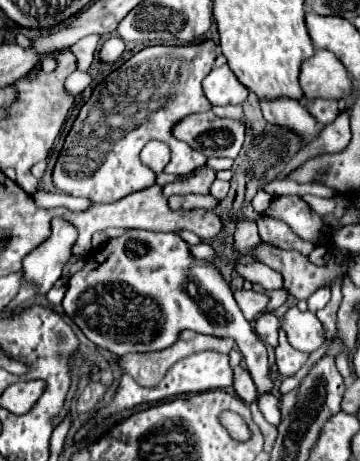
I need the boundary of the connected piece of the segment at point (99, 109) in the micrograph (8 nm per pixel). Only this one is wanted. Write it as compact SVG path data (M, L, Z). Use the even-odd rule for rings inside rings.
M214 41L152 45L116 67L96 85L92 97L80 109L54 167L54 185L68 195L86 197L94 203L114 203L134 191L152 187L156 183L156 173L140 161L140 151L150 139L164 141L172 149L172 159L164 173L186 175L202 167L206 155L174 139L172 127L180 117L192 115L190 103L180 97L184 91L200 91L200 111L212 109L202 91L202 79L210 73L216 55L218 47ZM186 71L192 71L192 79L186 77Z

